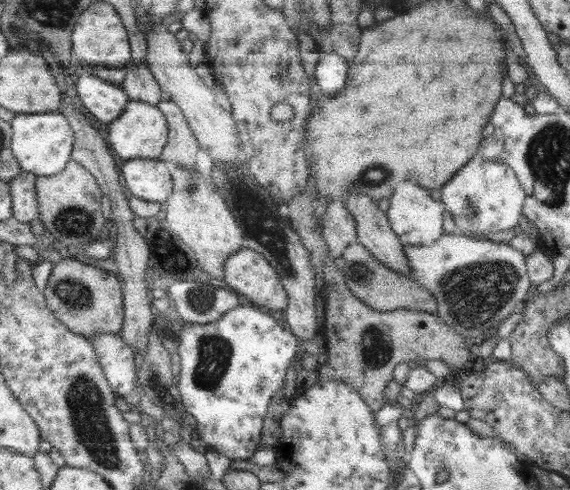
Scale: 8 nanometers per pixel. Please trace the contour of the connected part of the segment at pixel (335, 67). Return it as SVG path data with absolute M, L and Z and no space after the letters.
M321 52L321 58L316 68L316 79L325 96L333 97L339 94L349 80L348 59L337 53Z

